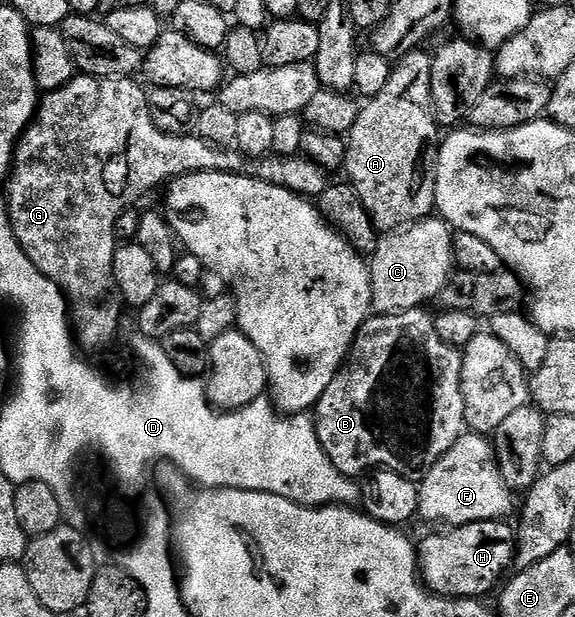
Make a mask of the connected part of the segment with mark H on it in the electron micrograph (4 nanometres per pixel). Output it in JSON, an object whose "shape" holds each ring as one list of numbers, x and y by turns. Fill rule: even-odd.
{"shape":[[504,520,471,522,462,528,462,532,428,534,419,539,418,569,424,585,443,598,480,600,485,597,483,594,490,593,492,589,495,591,516,557,516,530,508,524]]}

